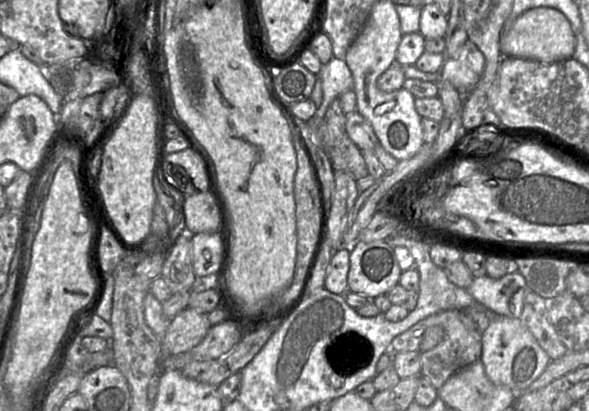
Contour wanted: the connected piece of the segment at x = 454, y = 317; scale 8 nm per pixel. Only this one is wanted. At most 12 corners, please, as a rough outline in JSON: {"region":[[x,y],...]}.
{"region":[[459,309],[430,315],[391,342],[415,351],[439,390],[480,360],[482,334]]}

